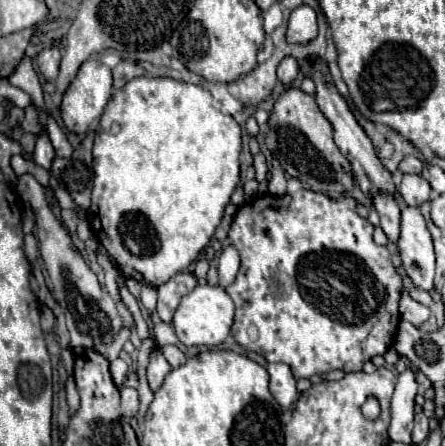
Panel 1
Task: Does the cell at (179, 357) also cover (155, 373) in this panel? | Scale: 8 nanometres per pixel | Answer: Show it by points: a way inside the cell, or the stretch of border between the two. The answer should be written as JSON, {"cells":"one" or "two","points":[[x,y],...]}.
{"cells":"two","points":[[160,348],[162,355],[164,355],[166,361],[168,361],[168,363],[173,368]]}

